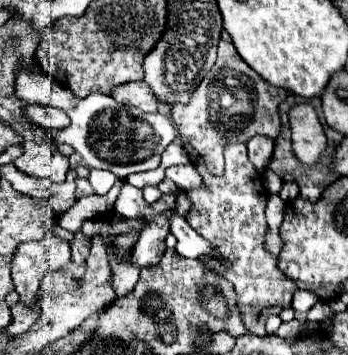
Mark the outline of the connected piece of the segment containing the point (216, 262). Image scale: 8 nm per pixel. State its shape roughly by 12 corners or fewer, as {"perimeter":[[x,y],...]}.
{"perimeter":[[246,143],[226,173],[196,167],[186,221],[216,255],[198,261],[234,285],[248,333],[298,287],[264,247],[262,175]]}

